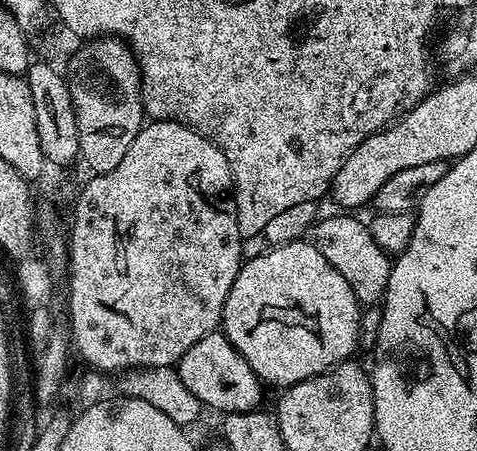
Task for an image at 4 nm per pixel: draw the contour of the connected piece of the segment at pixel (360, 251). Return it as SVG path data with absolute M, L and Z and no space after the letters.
M338 212L336 216L319 219L313 225L312 240L322 256L349 283L356 300L364 306L374 303L377 305L383 299L393 263L391 257L374 241L368 224L352 216L355 215Z

